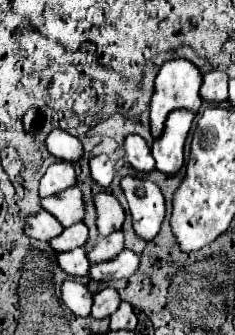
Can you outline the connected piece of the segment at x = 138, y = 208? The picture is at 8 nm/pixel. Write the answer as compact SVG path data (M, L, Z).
M122 177L120 187L126 195L136 235L144 241L152 241L158 235L166 213L160 187L140 177Z

